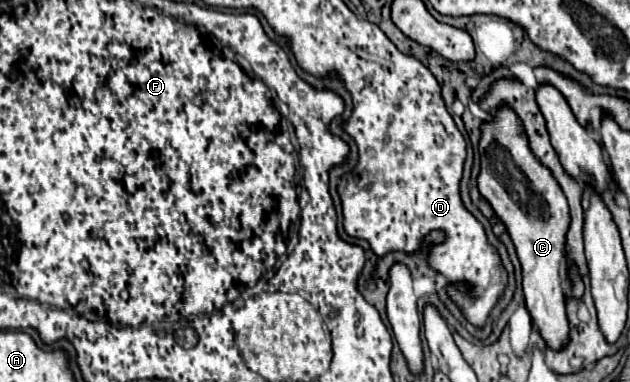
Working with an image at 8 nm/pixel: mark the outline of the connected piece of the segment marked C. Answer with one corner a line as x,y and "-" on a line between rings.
508,107
492,111
492,121
482,125
480,155
482,169
478,175
478,189
492,205
498,219
506,225
514,241
522,263
526,309
546,345
554,351
562,351
570,339
566,301
560,283
560,267
566,251
564,241
570,227
570,209
564,193
548,167
532,155
528,139
524,131
520,131
520,123
516,123
516,115
512,115

